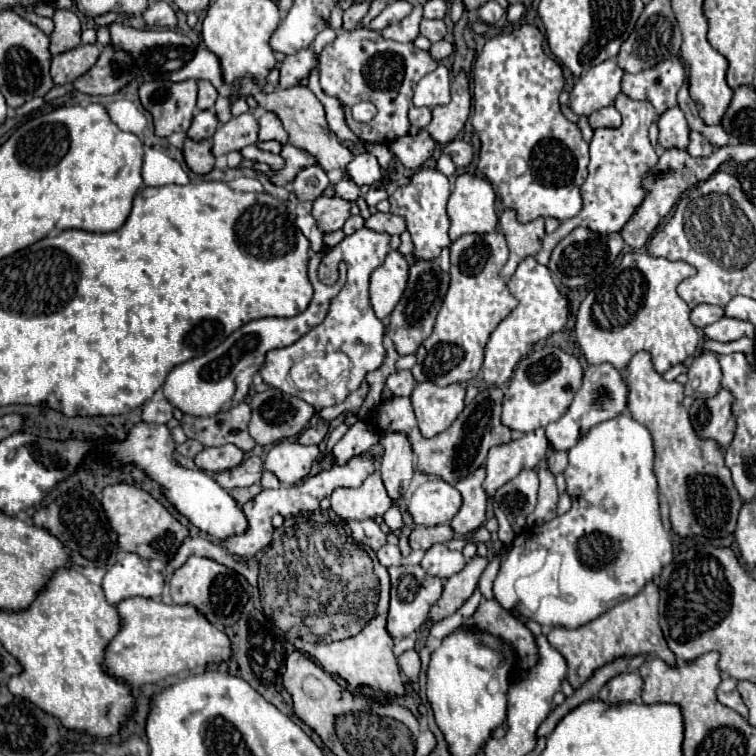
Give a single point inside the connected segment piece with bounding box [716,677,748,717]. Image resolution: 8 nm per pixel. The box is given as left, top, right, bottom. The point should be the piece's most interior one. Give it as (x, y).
(727, 693)

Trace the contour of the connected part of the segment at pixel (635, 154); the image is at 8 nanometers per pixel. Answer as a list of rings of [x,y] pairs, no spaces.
[[[622,93],[616,97],[614,107],[622,115],[622,125],[616,127],[616,129],[596,129],[594,131],[594,137],[590,141],[588,177],[582,185],[584,207],[576,217],[572,217],[568,221],[562,221],[556,231],[552,231],[544,237],[542,249],[536,255],[536,261],[542,263],[542,265],[548,265],[552,249],[572,229],[588,227],[588,229],[598,231],[598,233],[620,231],[644,199],[644,189],[640,185],[642,177],[658,161],[658,155],[656,155],[656,151],[654,151],[654,147],[650,145],[650,139],[648,139],[648,127],[658,119],[658,113],[654,111],[654,107],[650,103],[634,101],[634,99],[630,99]]]

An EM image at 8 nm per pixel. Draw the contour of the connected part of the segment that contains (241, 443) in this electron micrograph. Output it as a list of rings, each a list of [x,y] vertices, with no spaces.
[[[238,403],[230,411],[222,411],[214,417],[192,417],[184,415],[180,425],[188,439],[200,441],[204,447],[222,447],[232,443],[242,451],[250,451],[256,443],[248,435],[250,421],[250,405]]]

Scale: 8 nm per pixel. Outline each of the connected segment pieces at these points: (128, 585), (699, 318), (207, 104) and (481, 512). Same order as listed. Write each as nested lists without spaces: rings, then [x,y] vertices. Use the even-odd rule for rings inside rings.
[[[124,553],[122,559],[118,559],[118,563],[114,563],[106,571],[102,581],[102,589],[110,605],[116,605],[130,597],[156,599],[160,597],[162,587],[164,587],[162,573],[154,571],[134,553]]]
[[[700,303],[690,313],[690,321],[700,329],[718,321],[718,319],[722,319],[722,317],[724,317],[724,309],[718,307],[718,305],[708,305],[708,303]]]
[[[198,81],[198,109],[204,111],[204,109],[212,109],[214,103],[216,103],[216,89],[212,87],[210,81]]]
[[[480,467],[472,477],[458,481],[456,485],[456,489],[462,495],[462,507],[456,513],[456,517],[450,521],[450,527],[460,537],[474,533],[486,521],[488,497],[482,489],[482,481],[484,481],[484,467]]]

